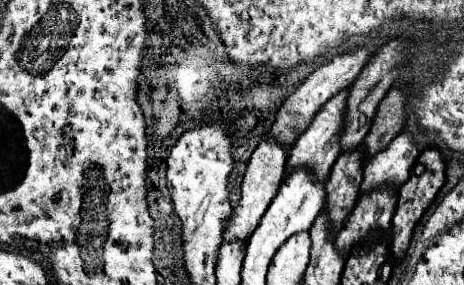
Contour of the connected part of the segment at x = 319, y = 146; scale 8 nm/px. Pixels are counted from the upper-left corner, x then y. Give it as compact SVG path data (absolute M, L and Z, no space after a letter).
M344 88L340 90L336 96L332 96L324 108L318 110L318 114L312 118L310 126L306 128L306 132L302 132L296 140L296 144L292 146L290 150L290 156L288 156L288 164L286 164L286 174L292 172L292 168L296 164L312 164L312 168L316 168L316 172L320 172L320 176L328 178L330 174L330 168L332 164L336 162L336 158L340 156L340 136L344 132L344 116L346 116L346 102L348 102L348 94L350 94L350 88Z

